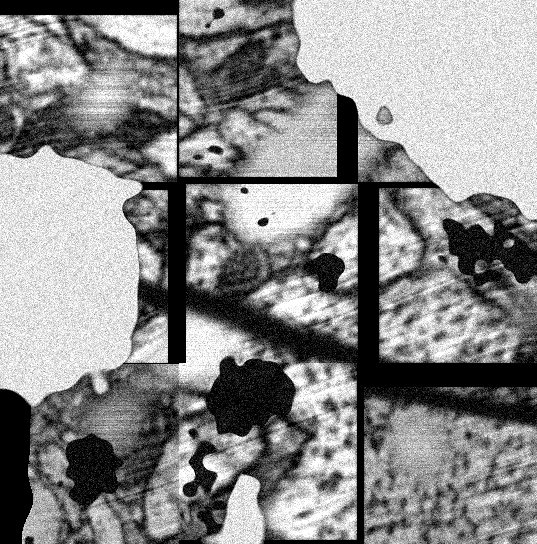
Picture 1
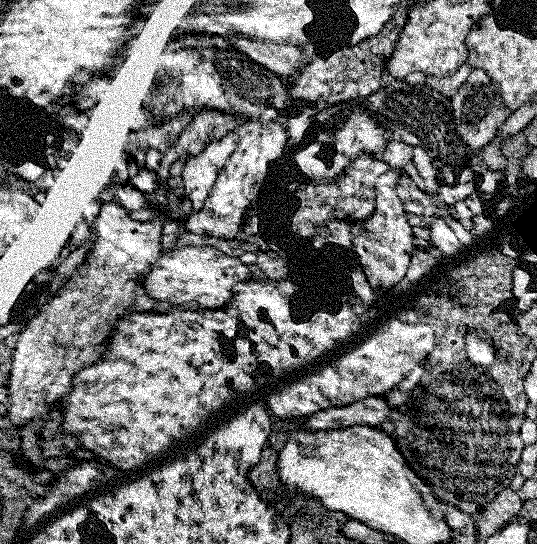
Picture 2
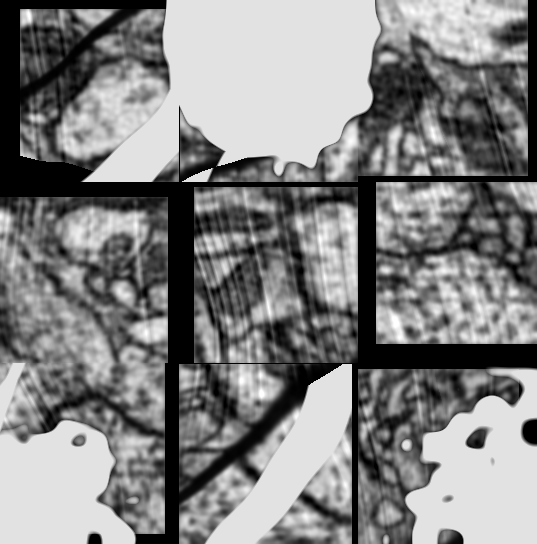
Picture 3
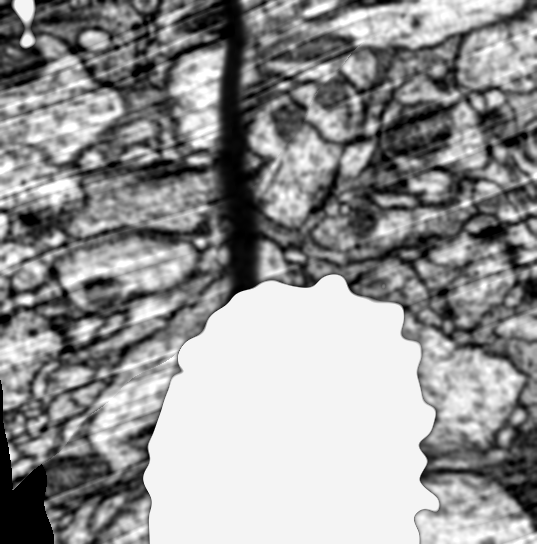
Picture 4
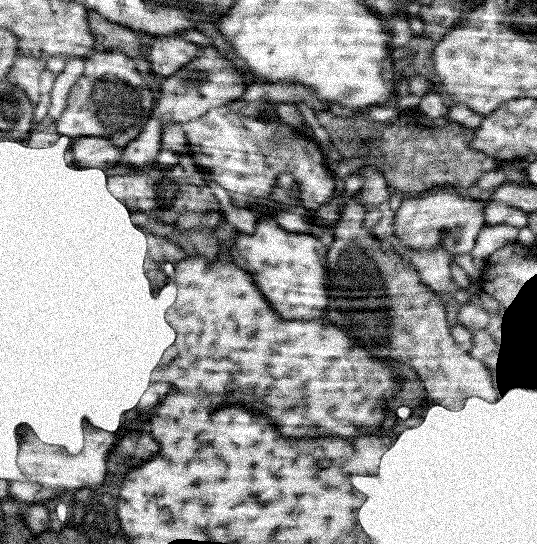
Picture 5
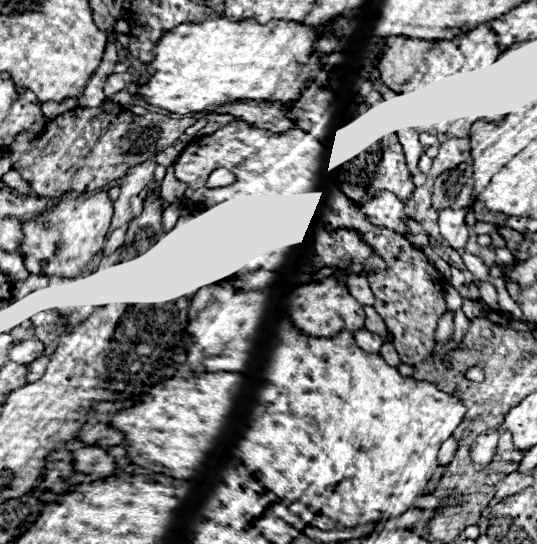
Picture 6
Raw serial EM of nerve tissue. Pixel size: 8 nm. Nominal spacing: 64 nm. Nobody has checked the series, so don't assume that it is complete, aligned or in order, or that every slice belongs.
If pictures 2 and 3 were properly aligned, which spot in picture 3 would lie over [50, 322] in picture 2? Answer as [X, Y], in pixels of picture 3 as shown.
[57, 302]

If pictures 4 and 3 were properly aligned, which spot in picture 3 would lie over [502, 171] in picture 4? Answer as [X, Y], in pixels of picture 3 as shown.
[399, 144]

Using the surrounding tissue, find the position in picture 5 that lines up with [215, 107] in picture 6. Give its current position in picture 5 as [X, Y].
[298, 94]

